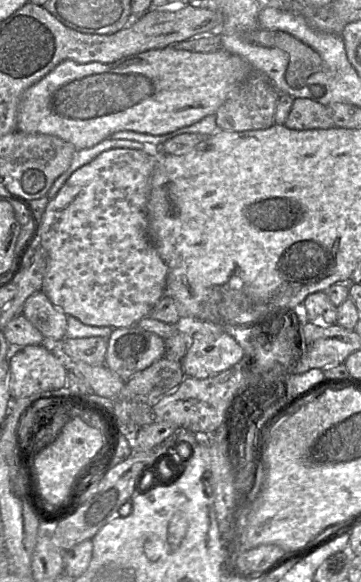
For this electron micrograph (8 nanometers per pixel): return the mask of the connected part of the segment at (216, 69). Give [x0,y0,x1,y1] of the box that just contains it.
[17,45,233,150]

